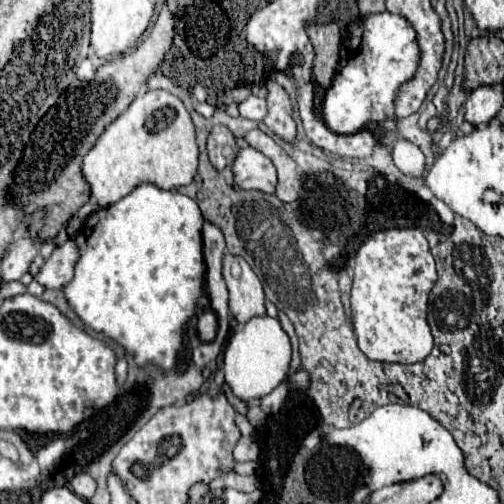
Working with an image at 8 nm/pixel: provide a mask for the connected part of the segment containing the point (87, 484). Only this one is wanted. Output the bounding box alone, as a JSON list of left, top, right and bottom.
[70,472,96,500]

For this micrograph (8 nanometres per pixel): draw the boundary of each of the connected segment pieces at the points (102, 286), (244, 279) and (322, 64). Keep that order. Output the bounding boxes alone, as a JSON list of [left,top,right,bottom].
[[64,184,208,370],[222,254,266,324],[308,24,338,88]]

